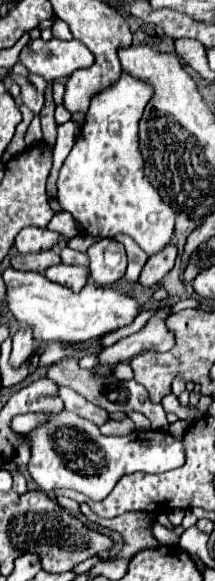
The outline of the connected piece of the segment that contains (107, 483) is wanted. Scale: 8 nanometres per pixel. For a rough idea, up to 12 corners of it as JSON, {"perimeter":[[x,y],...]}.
{"perimeter":[[75,412],[27,434],[45,492],[103,500],[125,474],[185,464],[161,430],[103,436]]}

